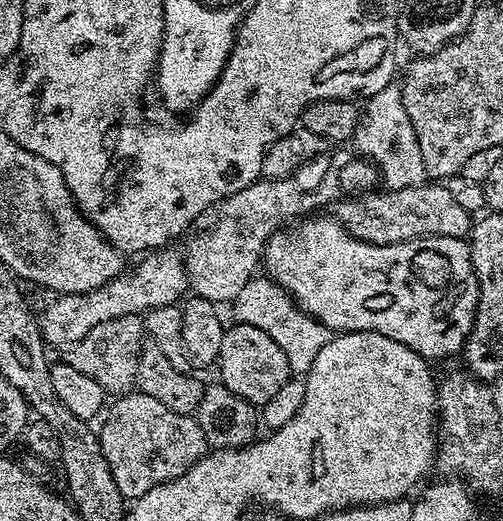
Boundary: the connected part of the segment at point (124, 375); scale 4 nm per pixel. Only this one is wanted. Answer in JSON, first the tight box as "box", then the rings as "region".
{"box":[67,316,146,394],"region":[[[123,316],[110,322],[102,322],[102,326],[94,326],[86,338],[71,345],[67,363],[74,365],[82,374],[90,374],[94,382],[98,382],[105,393],[127,394],[137,387],[136,375],[140,366],[140,353],[146,344],[144,322],[140,316]]]}

